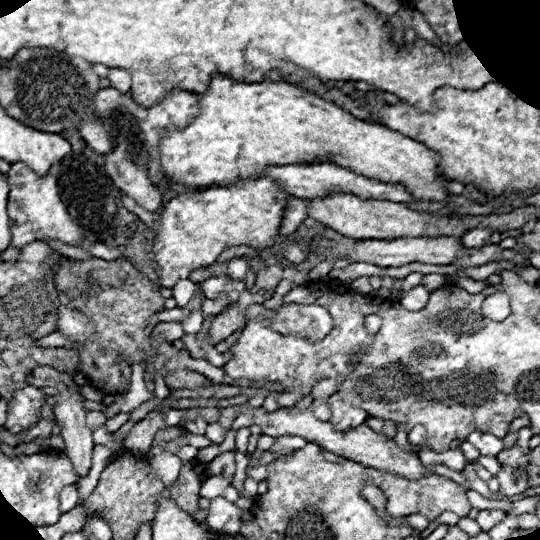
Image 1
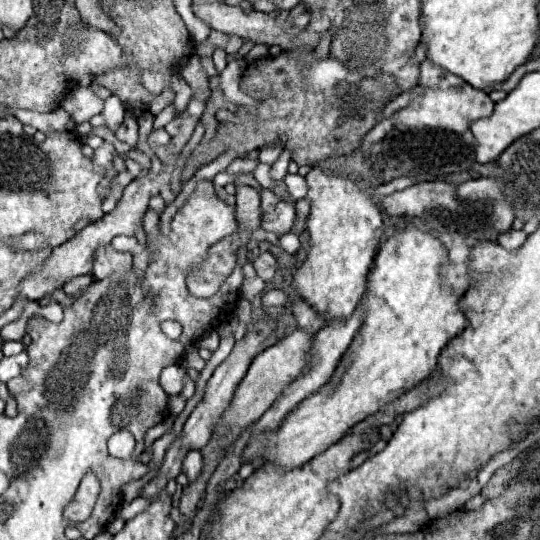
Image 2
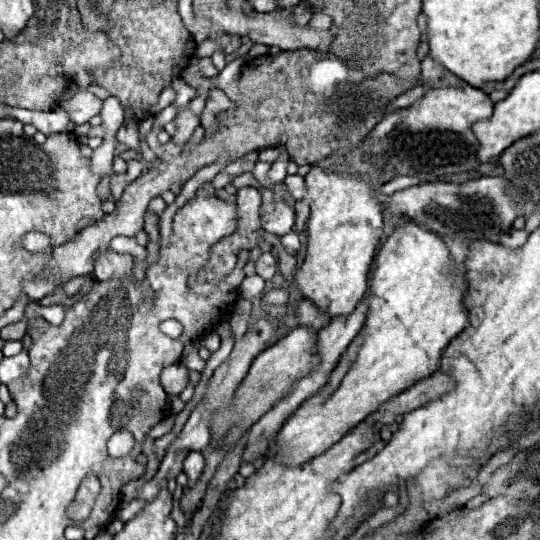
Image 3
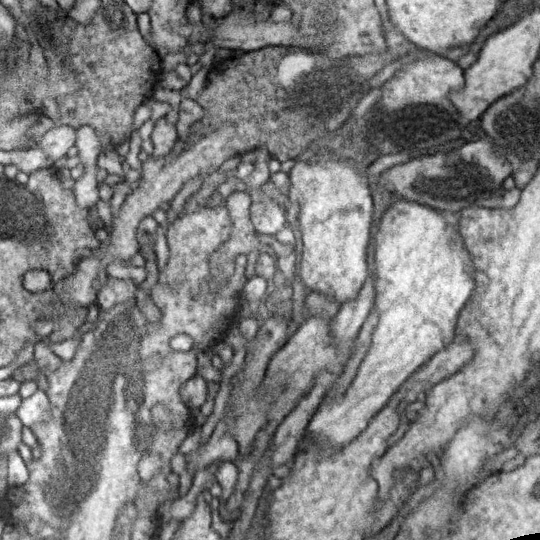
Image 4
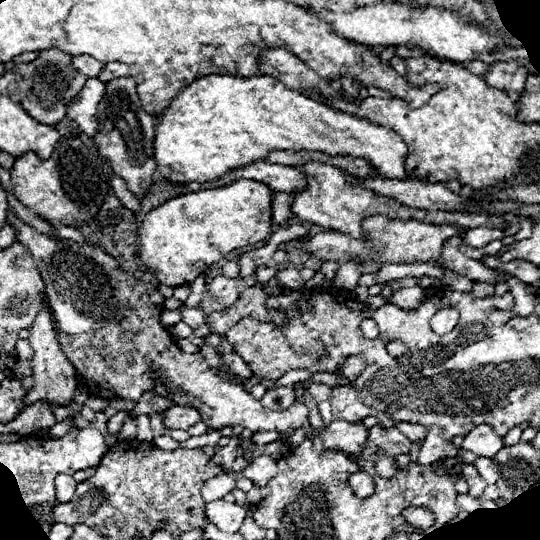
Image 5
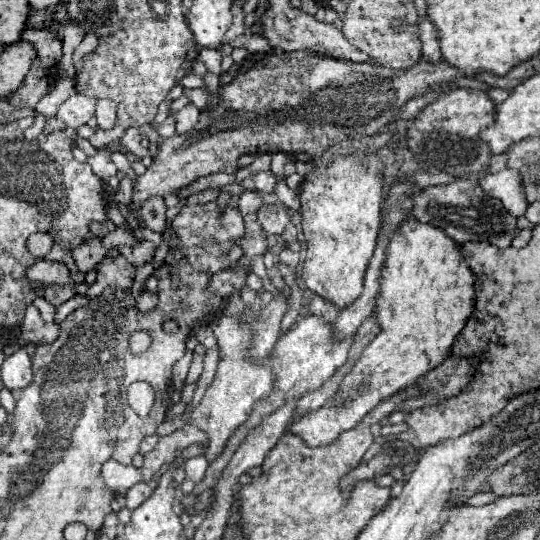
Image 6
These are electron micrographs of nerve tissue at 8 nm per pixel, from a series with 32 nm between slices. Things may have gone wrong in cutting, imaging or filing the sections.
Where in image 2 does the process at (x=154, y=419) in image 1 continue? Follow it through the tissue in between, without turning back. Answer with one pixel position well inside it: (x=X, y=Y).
(x=198, y=79)

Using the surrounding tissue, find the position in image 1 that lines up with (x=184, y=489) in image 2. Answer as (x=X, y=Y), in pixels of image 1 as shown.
(x=502, y=231)

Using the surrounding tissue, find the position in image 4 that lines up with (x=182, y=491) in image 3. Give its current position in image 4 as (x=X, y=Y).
(x=219, y=502)

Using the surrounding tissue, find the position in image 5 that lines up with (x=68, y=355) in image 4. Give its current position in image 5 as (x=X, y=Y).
(x=420, y=430)

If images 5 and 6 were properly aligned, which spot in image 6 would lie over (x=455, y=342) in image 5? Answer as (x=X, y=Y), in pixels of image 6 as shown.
(x=115, y=395)

